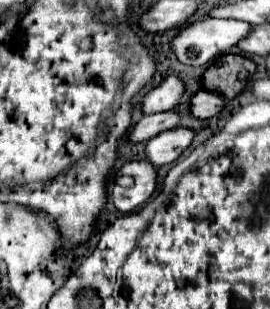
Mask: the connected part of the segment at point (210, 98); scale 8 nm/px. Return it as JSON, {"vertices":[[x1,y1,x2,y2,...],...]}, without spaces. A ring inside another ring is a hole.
{"vertices":[[198,91,192,99,190,99,190,115,194,119,210,119,214,115,218,115,224,109,226,101,222,95,212,93,212,91]]}

